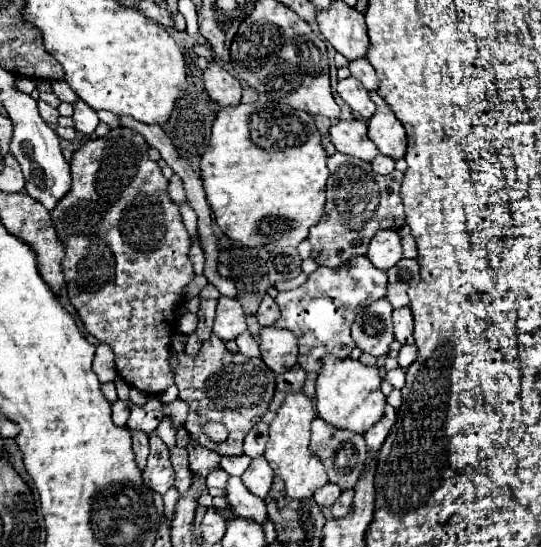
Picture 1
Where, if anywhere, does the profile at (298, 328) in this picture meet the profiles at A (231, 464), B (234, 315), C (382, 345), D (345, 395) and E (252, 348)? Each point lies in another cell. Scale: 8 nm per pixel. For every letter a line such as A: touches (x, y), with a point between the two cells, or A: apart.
A: apart
B: apart
C: touches (357, 315)
D: touches (333, 356)
E: apart

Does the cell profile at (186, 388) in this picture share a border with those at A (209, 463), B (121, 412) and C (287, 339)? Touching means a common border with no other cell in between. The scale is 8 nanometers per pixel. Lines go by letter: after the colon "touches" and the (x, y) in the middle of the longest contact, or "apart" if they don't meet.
A: touches (206, 447)
B: apart
C: touches (267, 366)

